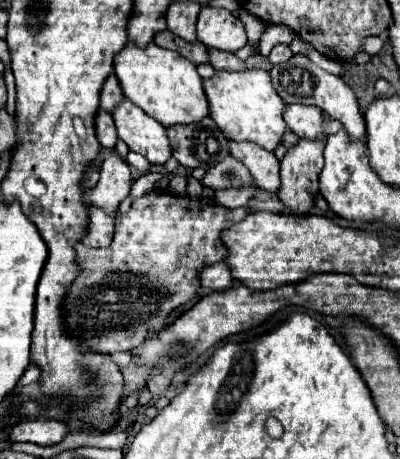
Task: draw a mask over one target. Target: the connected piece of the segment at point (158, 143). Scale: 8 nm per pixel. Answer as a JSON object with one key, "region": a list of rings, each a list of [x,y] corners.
{"region":[[[127,99],[117,105],[113,111],[113,121],[119,133],[131,151],[145,155],[153,165],[165,165],[171,159],[171,143],[163,133],[163,125],[151,119],[143,109],[131,105]]]}

